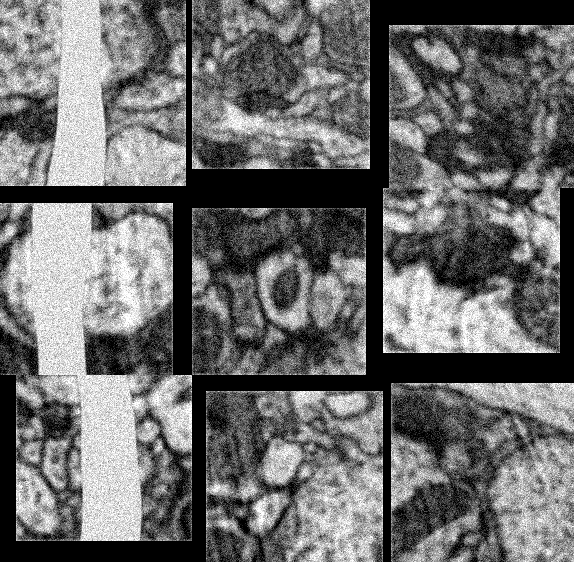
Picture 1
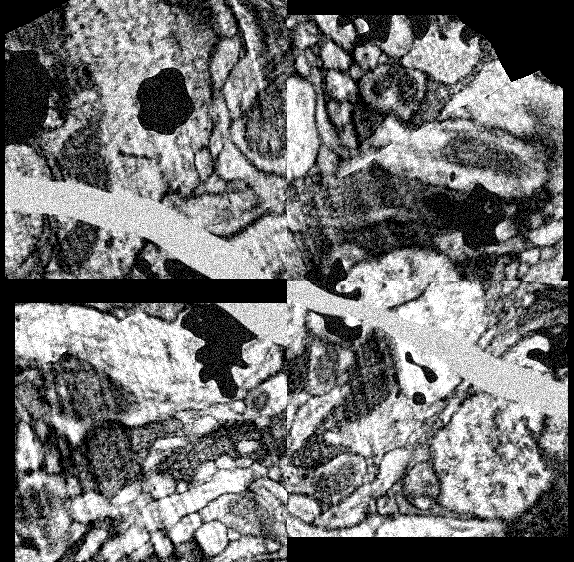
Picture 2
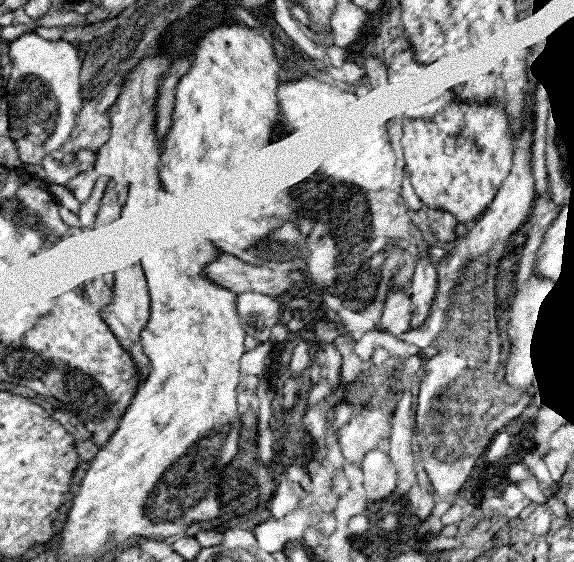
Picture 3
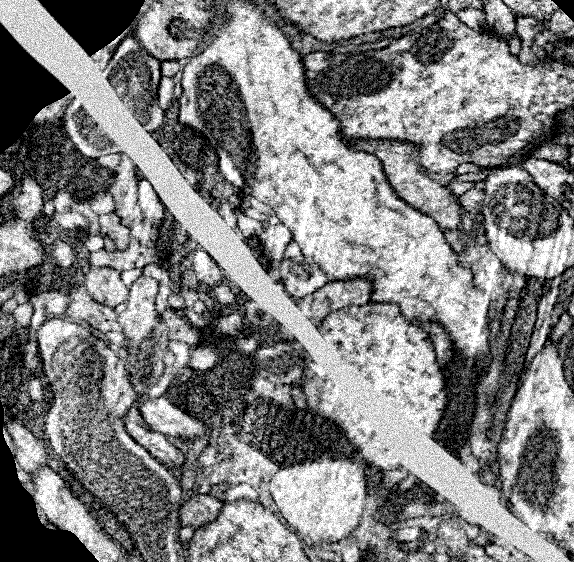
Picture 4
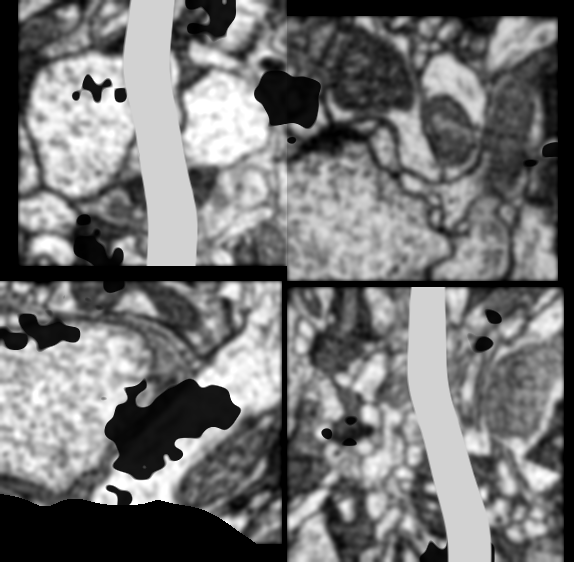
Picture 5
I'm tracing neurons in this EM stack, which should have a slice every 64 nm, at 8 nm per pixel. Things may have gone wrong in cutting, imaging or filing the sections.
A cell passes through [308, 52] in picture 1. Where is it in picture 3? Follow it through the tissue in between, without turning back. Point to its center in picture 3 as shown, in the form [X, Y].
[398, 311]

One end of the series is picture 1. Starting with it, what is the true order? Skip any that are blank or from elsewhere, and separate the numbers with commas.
1, 5, 2, 3, 4

